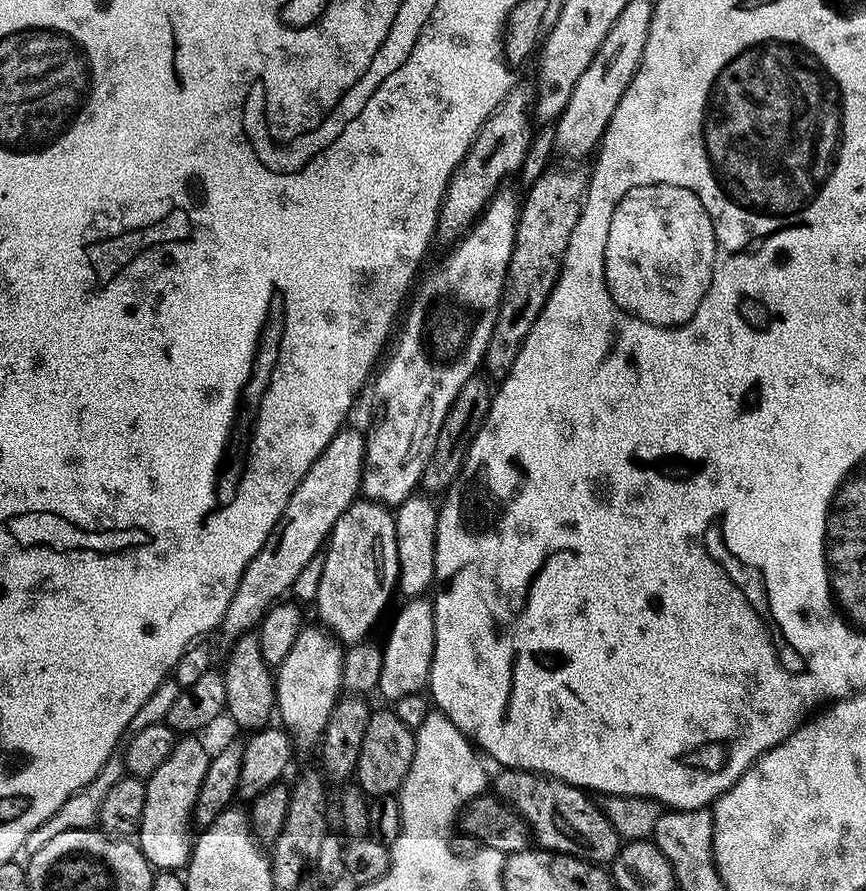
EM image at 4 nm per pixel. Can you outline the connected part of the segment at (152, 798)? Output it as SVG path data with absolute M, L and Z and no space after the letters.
M180 738L177 739L174 750L158 770L145 783L146 806L142 810L142 818L138 829L138 843L140 852L148 863L156 870L180 870L187 865L189 857L192 855L192 845L194 843L194 832L191 832L194 824L193 812L195 810L196 799L200 793L202 782L206 778L206 770L210 752L204 749L204 744L200 738Z

